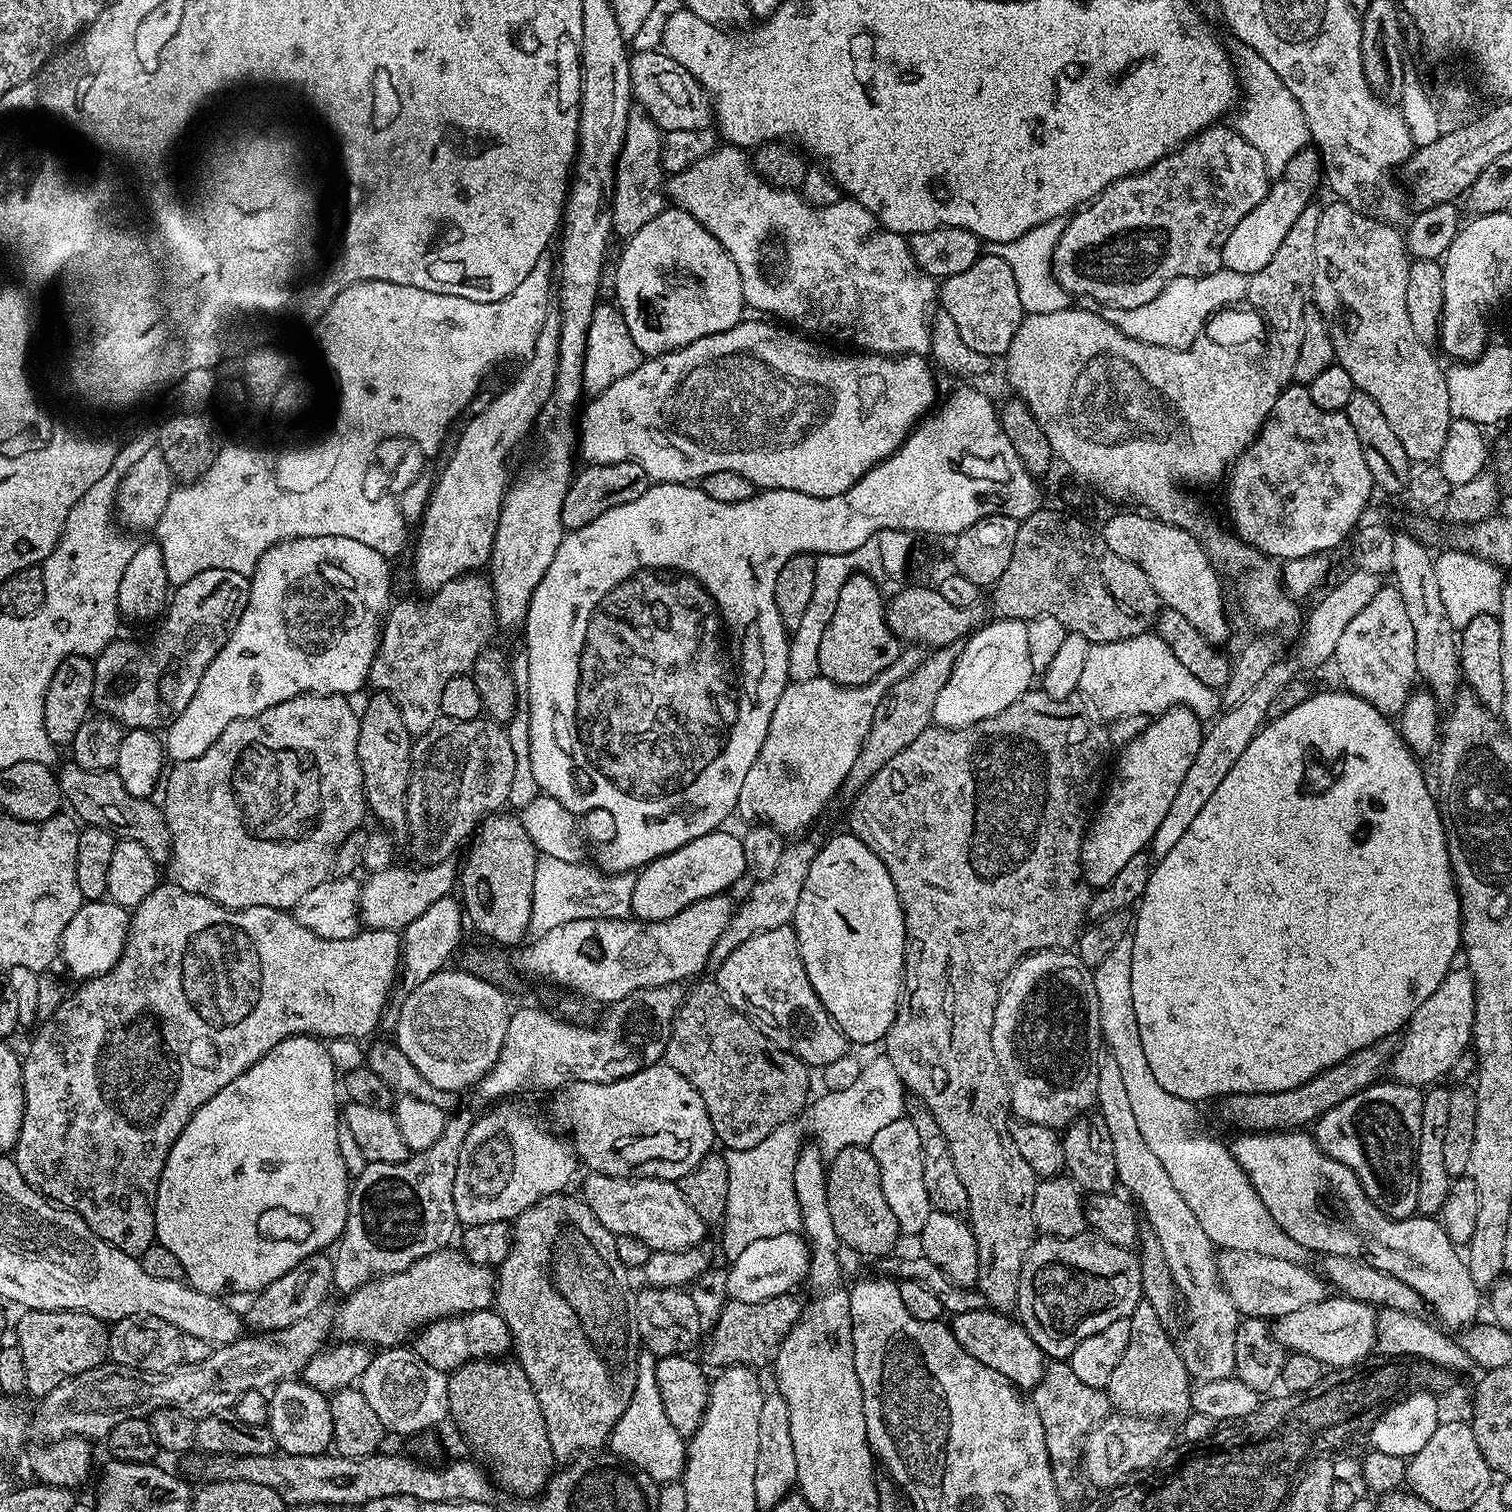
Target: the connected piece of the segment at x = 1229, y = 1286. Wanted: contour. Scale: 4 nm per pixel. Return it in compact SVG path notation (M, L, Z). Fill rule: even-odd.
M1224 1250L1219 1253L1220 1285L1230 1294L1241 1317L1259 1316L1261 1320L1275 1321L1302 1306L1314 1306L1325 1299L1325 1281L1304 1264L1295 1264L1286 1258L1270 1258L1266 1254L1254 1254L1242 1250Z

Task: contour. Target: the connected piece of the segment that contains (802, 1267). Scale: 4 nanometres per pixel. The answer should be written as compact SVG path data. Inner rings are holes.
M787 1232L778 1234L778 1238L758 1238L758 1242L750 1242L742 1254L738 1254L731 1261L732 1265L727 1265L728 1274L728 1298L738 1302L766 1302L770 1298L787 1296L793 1291L795 1284L805 1281L808 1274L808 1262L810 1253L808 1251L808 1241L804 1239L800 1232Z

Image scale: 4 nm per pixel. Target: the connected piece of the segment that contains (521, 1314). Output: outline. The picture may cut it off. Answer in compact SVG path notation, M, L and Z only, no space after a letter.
M555 1192L552 1196L541 1196L538 1202L534 1202L534 1206L530 1206L521 1216L516 1217L511 1225L512 1245L504 1261L498 1265L498 1275L494 1280L495 1311L500 1313L510 1330L515 1359L522 1366L522 1370L526 1370L530 1386L534 1386L538 1406L542 1406L542 1418L546 1418L546 1430L553 1457L560 1462L571 1461L581 1450L600 1450L607 1445L608 1437L611 1436L618 1418L622 1418L622 1414L630 1406L630 1398L636 1385L636 1358L642 1351L636 1321L634 1287L632 1288L631 1282L628 1281L629 1269L625 1268L616 1253L616 1237L610 1230L606 1230L606 1226L602 1226L602 1222L598 1222L598 1218L594 1218L590 1206L584 1203L583 1199L576 1197L575 1200L568 1195Z

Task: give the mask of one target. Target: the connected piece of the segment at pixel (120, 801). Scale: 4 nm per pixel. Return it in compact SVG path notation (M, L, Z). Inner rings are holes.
M74 762L61 763L58 768L61 797L73 808L71 811L85 825L104 828L121 840L139 842L146 846L150 856L158 866L164 866L172 858L172 834L163 811L152 803L151 799L134 798L126 786L122 786L122 778L114 770L106 772L87 772Z

